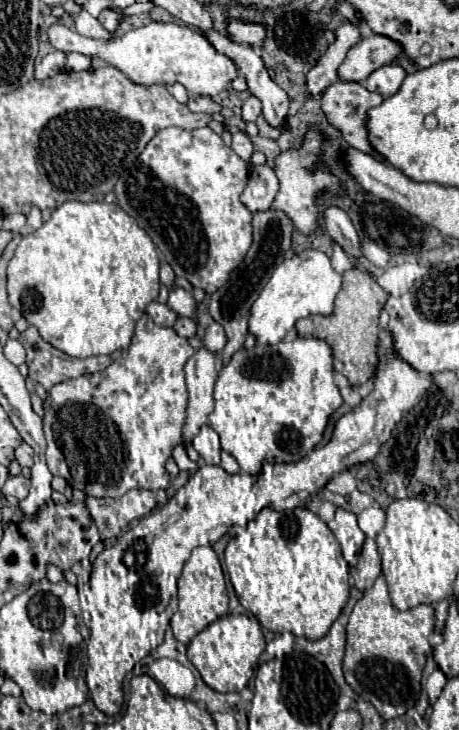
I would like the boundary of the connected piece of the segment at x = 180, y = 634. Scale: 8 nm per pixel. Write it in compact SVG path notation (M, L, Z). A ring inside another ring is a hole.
M200 546L192 550L192 556L184 564L184 570L178 578L178 612L170 620L174 638L182 644L188 644L198 632L202 632L214 620L226 616L229 612L229 597L220 562L216 552L210 546Z

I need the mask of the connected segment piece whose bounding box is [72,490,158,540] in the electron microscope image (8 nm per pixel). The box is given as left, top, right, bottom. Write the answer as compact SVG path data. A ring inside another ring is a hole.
M72 490L72 502L86 504L88 516L98 526L102 540L120 536L132 520L146 516L158 504L156 494L150 490L130 490L122 496L122 502L110 498L100 500L86 496L80 490Z

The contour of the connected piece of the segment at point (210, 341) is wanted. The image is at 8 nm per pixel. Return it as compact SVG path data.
M214 322L212 326L208 326L206 336L204 336L204 346L206 346L208 350L218 352L218 350L222 350L222 348L224 348L224 344L226 344L226 342L228 342L226 332L224 332L224 328L222 328L218 322Z

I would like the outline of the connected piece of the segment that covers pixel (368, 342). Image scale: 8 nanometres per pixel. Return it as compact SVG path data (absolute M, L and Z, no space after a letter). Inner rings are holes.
M352 268L352 270L346 270L342 274L342 290L336 296L334 312L330 316L314 315L299 319L295 328L300 336L316 336L316 338L326 340L332 346L332 352L334 352L334 370L344 374L352 386L362 386L364 382L368 382L372 378L376 364L378 364L378 354L376 354L378 352L378 332L380 332L378 316L380 316L386 300L388 300L388 294L376 284L376 280L368 272L360 272L358 268Z

